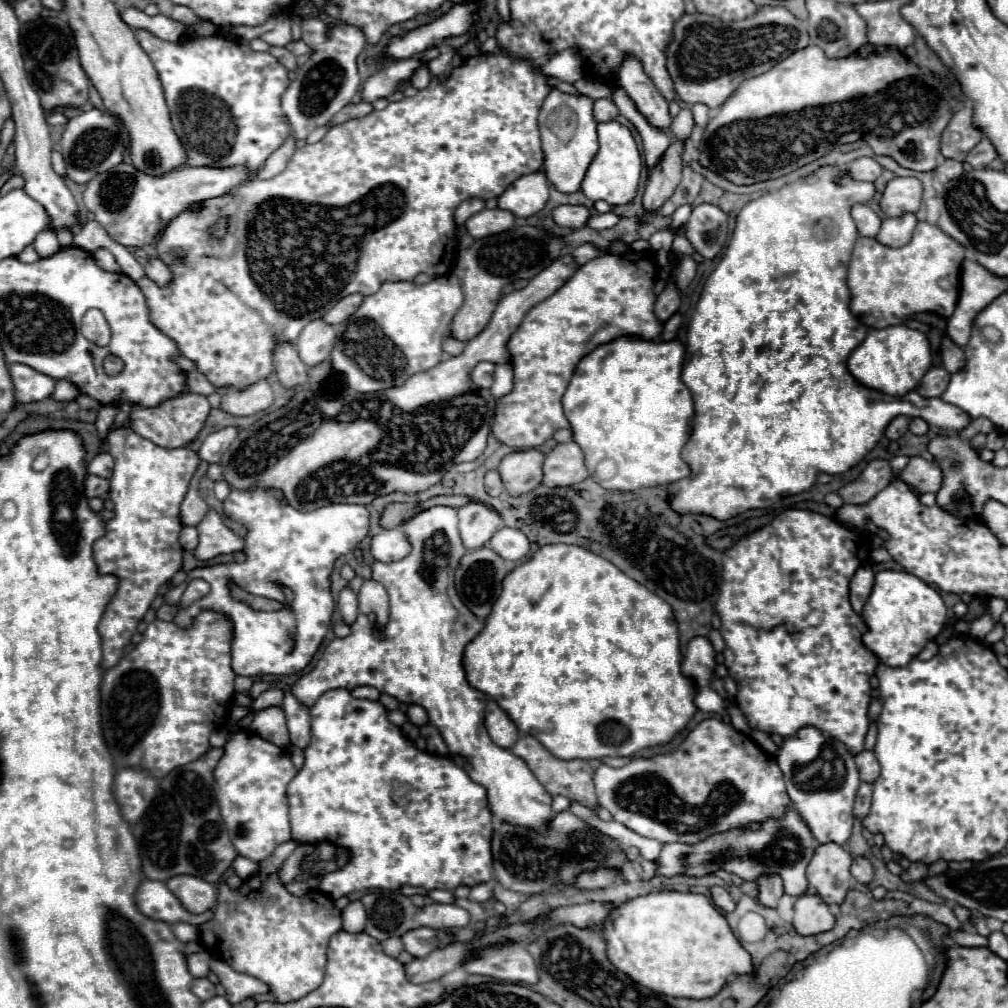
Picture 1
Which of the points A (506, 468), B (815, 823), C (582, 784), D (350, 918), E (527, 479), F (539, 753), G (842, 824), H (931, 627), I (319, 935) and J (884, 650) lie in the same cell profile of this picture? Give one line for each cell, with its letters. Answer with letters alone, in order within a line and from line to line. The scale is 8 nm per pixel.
A E
B G
C F
D
H J
I

